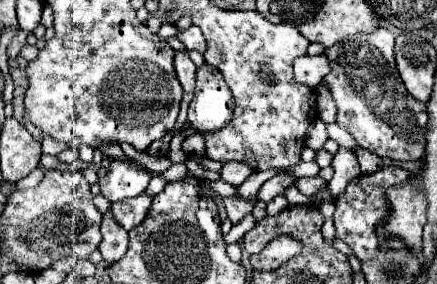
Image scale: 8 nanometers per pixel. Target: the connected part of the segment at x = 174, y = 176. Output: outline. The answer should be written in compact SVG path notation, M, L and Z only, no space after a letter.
M184 163L180 164L172 164L172 166L165 171L163 174L157 174L154 172L150 172L152 177L161 176L165 178L168 182L170 181L181 181L182 179L186 179L188 177L188 171L186 165Z

